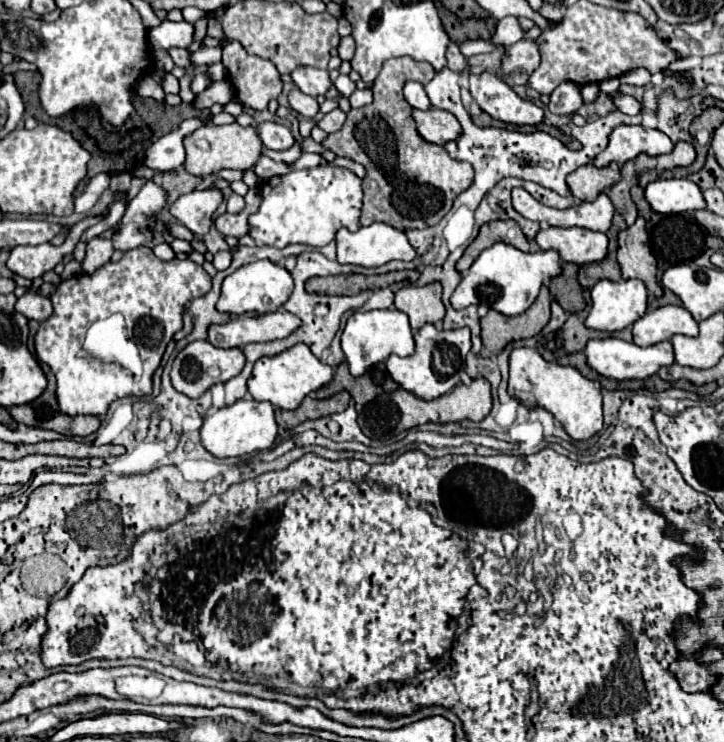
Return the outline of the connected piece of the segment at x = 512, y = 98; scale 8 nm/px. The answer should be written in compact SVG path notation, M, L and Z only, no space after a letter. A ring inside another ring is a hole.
M491 72L469 74L471 96L477 100L483 112L509 124L539 124L543 110L531 100L523 100L515 90Z

